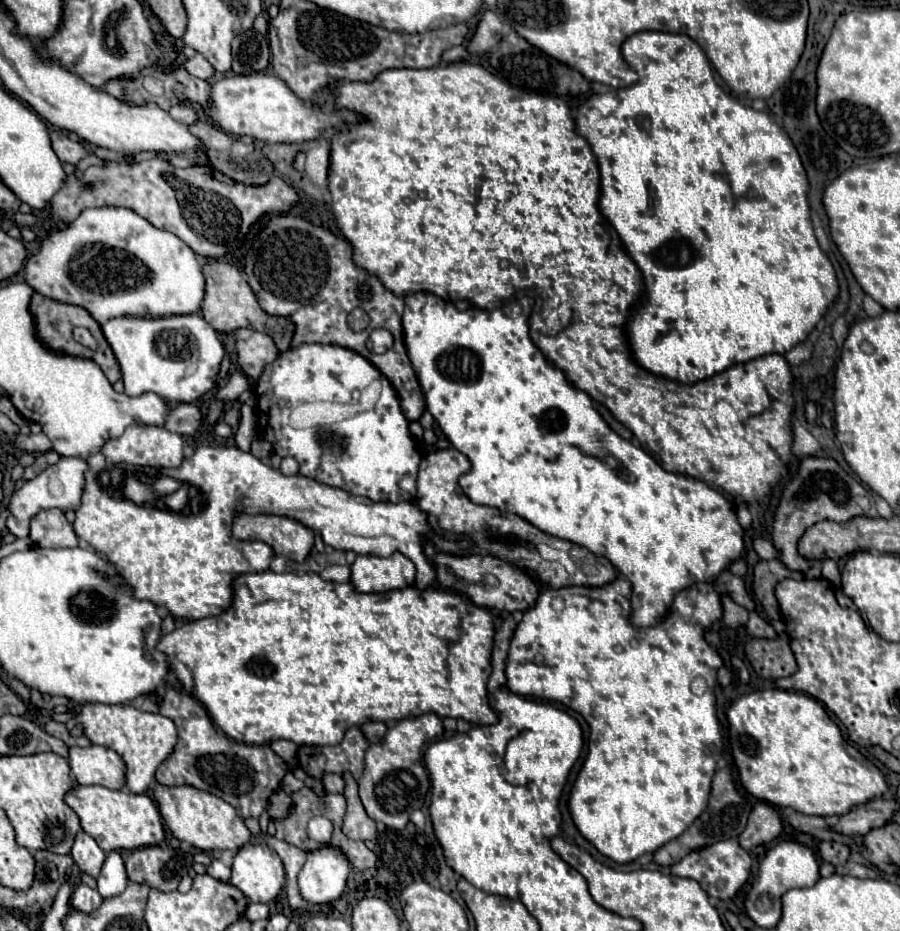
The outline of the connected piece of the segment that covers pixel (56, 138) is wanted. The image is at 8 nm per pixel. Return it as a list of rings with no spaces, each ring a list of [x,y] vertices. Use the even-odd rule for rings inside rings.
[[[61,129],[51,131],[51,143],[53,143],[53,149],[55,149],[57,157],[61,157],[61,161],[73,163],[73,165],[77,165],[83,157],[87,157],[87,155],[93,153],[93,151],[87,149],[85,145],[77,143],[77,141],[71,141],[71,139],[67,137],[67,133],[63,133]]]

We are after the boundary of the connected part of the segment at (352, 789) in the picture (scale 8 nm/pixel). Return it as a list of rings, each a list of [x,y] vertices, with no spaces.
[[[349,771],[343,773],[343,779],[345,779],[345,799],[347,799],[343,833],[355,841],[367,841],[367,839],[373,841],[375,833],[377,833],[377,825],[363,809],[363,803],[357,795],[357,781],[353,779],[353,775]]]

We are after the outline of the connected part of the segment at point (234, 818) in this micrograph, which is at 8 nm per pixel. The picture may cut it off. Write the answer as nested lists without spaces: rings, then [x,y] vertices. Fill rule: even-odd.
[[[155,785],[153,795],[155,795],[159,811],[161,811],[167,827],[173,831],[173,835],[201,851],[241,849],[251,839],[251,833],[245,827],[245,821],[235,813],[235,809],[227,801],[223,801],[221,797],[217,797],[213,793],[195,789],[191,785],[181,785],[181,787]]]

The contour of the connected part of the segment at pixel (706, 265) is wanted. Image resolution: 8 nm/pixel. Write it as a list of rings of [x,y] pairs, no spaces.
[[[641,31],[623,43],[623,57],[631,65],[631,69],[637,71],[639,81],[625,89],[613,89],[617,95],[595,95],[589,97],[577,113],[577,133],[585,137],[591,143],[591,149],[599,161],[601,169],[601,213],[611,221],[615,231],[619,233],[627,253],[637,263],[637,267],[643,273],[645,281],[645,299],[641,305],[633,311],[627,333],[629,333],[629,345],[633,349],[635,361],[649,369],[651,373],[657,373],[659,377],[675,379],[681,383],[697,383],[703,379],[709,379],[721,371],[725,371],[731,365],[747,363],[751,359],[779,353],[785,355],[791,347],[797,343],[803,343],[807,335],[813,331],[817,321],[823,317],[825,309],[835,303],[839,295],[839,283],[835,269],[829,261],[829,257],[819,247],[813,225],[809,219],[809,203],[807,203],[807,173],[803,169],[801,157],[791,141],[791,137],[763,111],[755,111],[751,107],[741,105],[739,101],[731,99],[713,79],[711,63],[703,49],[687,35],[675,35],[675,33],[663,33],[663,31]]]

